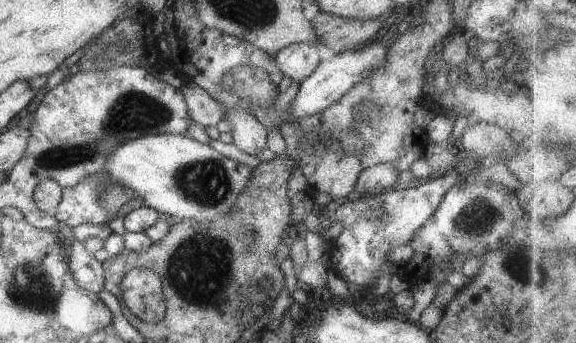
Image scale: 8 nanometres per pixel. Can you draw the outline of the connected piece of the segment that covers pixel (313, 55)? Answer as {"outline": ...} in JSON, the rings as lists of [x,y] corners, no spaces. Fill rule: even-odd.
{"outline":[[[312,43],[292,44],[275,55],[275,64],[281,74],[299,83],[306,80],[320,62],[320,52]]]}

